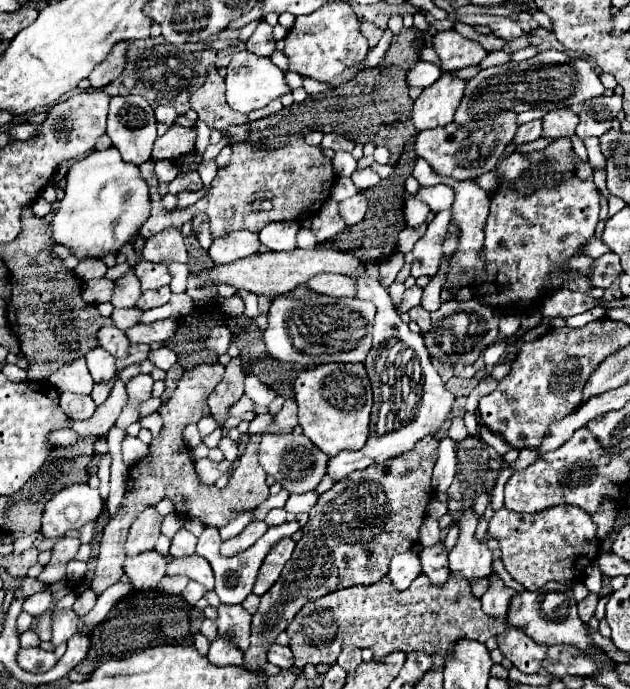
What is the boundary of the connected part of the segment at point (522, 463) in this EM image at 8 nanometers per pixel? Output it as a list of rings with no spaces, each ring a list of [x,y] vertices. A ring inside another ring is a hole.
[[[523,448],[523,450],[519,452],[519,458],[517,458],[513,464],[505,464],[505,466],[509,466],[511,470],[523,470],[523,468],[531,466],[531,464],[533,464],[537,458],[539,458],[539,456],[537,456],[537,452],[535,452],[535,450]]]

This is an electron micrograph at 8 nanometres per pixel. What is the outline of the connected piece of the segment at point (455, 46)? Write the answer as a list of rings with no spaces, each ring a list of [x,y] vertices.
[[[455,30],[437,32],[433,36],[433,46],[443,62],[445,72],[455,72],[461,68],[477,66],[487,56],[487,52],[483,50],[479,42],[463,38]]]

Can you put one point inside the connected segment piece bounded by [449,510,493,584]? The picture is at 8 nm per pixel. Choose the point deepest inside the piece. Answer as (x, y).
(472, 559)

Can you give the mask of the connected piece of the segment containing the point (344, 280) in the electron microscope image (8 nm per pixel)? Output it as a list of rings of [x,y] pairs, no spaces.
[[[321,274],[321,276],[315,276],[313,280],[307,280],[303,286],[311,288],[317,294],[327,294],[327,296],[355,296],[357,294],[355,280],[349,276],[339,276],[339,274]]]

